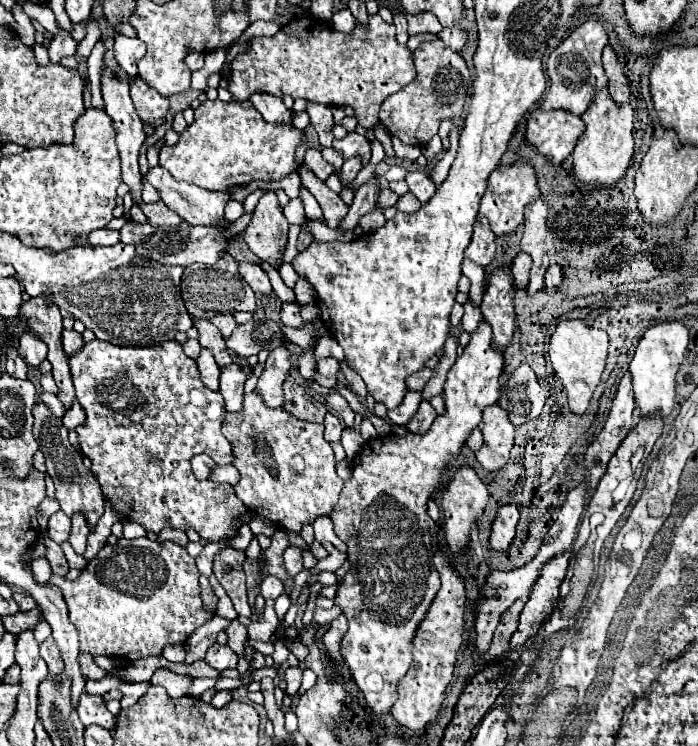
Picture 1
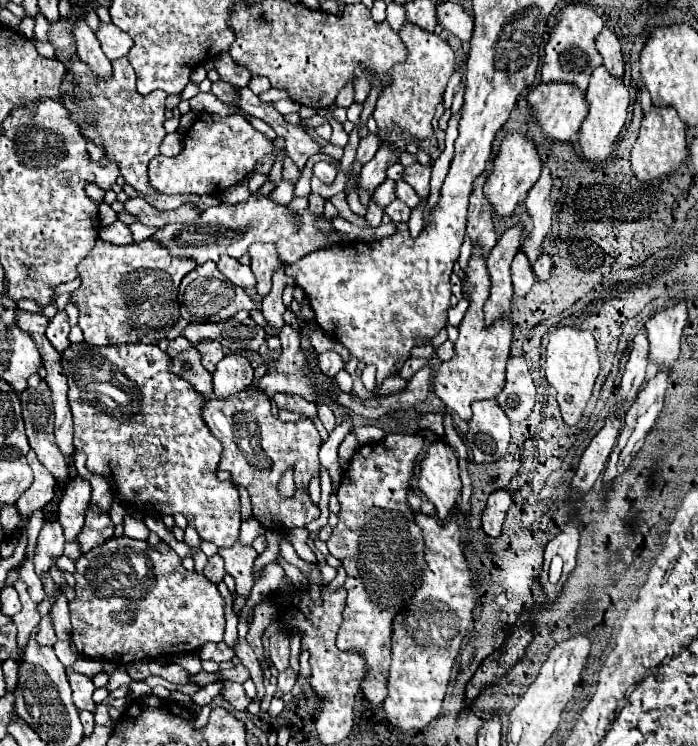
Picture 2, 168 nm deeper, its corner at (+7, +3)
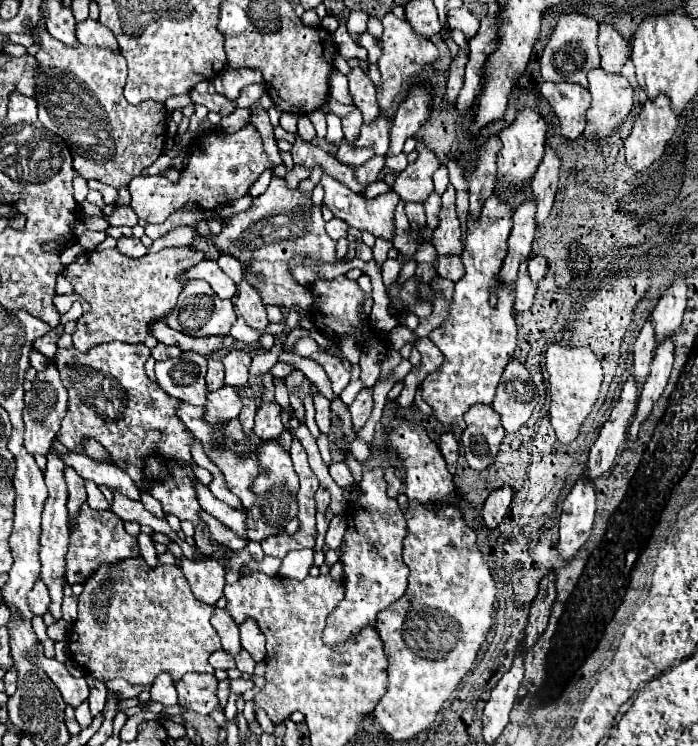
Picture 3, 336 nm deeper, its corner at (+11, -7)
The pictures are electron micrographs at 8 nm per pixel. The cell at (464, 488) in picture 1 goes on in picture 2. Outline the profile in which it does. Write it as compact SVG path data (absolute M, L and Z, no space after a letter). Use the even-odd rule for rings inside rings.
M442 441L430 445L420 471L420 491L434 503L440 523L444 523L458 501L462 479L454 449Z

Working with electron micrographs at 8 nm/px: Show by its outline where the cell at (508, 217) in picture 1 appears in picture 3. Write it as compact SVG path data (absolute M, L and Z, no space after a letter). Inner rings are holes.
M532 109L518 111L512 125L504 127L500 133L502 149L498 151L498 179L502 179L508 185L522 187L532 179L536 173L536 167L540 165L540 159L544 155L544 141L546 141L546 121Z

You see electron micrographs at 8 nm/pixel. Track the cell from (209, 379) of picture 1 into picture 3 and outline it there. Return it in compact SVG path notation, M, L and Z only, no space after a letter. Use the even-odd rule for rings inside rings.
M186 351L176 359L156 363L158 385L172 397L204 407L206 403L206 357Z

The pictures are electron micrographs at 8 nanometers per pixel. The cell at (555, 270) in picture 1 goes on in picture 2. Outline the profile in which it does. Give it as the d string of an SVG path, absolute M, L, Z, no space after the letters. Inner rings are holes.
M542 255L532 269L534 269L534 273L536 273L536 277L538 277L540 281L546 281L546 279L550 277L550 271L552 271L552 261L550 261L550 257L548 257L548 255Z

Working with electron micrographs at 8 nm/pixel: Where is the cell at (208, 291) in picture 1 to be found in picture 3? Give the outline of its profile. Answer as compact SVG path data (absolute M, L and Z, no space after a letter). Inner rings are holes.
M188 281L174 305L172 315L168 317L168 325L178 329L180 333L188 333L194 337L212 337L212 335L228 335L232 323L236 321L234 303L228 299L220 299L204 281Z

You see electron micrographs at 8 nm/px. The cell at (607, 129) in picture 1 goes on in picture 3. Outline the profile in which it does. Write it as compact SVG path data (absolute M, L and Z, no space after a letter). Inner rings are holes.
M594 69L588 73L588 91L592 95L592 105L588 109L588 123L596 127L596 135L604 137L622 123L624 117L604 117L604 115L628 115L634 103L634 91L628 79L620 73L606 73L604 69Z

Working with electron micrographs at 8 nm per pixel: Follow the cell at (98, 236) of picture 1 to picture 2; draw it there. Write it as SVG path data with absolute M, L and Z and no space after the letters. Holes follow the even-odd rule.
M114 221L112 225L102 225L98 231L102 241L114 243L114 245L128 245L132 243L132 233L122 221Z

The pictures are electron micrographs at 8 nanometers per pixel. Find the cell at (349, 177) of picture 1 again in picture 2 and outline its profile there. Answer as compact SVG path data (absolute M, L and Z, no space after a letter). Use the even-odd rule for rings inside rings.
M368 135L368 137L360 139L360 147L358 147L358 151L356 151L356 161L358 161L360 165L368 163L368 161L376 155L378 147L380 147L380 143L378 143L378 137L376 137L376 135Z

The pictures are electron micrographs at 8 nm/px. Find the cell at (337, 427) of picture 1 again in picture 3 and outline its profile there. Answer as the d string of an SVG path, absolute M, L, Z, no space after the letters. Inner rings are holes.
M318 393L314 399L314 407L316 407L316 423L320 427L322 433L328 433L330 429L330 401Z

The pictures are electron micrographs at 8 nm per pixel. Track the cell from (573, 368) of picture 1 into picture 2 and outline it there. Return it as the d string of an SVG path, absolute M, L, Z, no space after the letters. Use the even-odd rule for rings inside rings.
M556 327L550 333L550 341L546 347L546 379L556 389L556 399L562 411L562 419L568 425L576 425L582 417L586 401L592 395L592 387L598 377L600 363L596 351L596 339L590 331L576 327Z

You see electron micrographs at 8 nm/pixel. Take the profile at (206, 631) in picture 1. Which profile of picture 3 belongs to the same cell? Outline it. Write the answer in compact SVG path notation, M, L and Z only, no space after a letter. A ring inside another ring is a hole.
M187 673L176 683L178 705L184 709L208 715L214 709L220 709L216 699L216 677L210 674Z

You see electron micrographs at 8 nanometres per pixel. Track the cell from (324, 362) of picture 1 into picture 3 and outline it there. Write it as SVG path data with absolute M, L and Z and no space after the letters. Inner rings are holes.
M312 353L312 355L316 355L314 361L318 361L318 363L324 367L324 371L328 373L328 377L330 377L330 381L332 381L334 393L340 395L342 389L344 389L344 387L348 385L348 381L350 381L350 371L342 365L340 359L336 359L336 357L330 355L330 353Z

